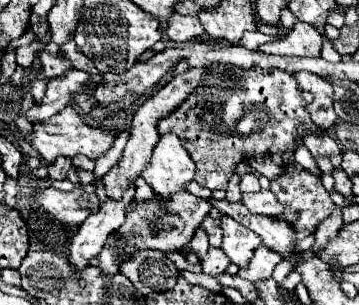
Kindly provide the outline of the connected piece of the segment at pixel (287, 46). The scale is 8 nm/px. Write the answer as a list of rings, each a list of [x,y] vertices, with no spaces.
[[[305,22],[297,23],[281,40],[263,44],[259,50],[269,54],[287,54],[287,56],[319,56],[321,54],[321,34]]]

